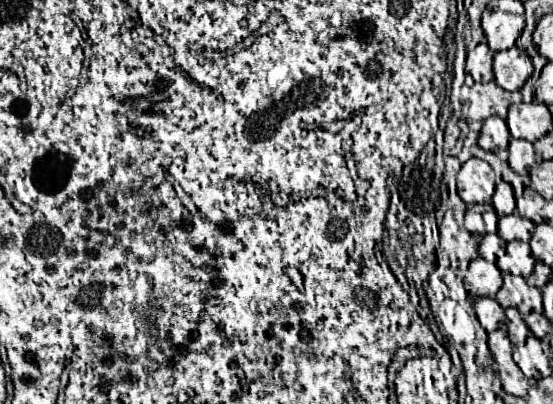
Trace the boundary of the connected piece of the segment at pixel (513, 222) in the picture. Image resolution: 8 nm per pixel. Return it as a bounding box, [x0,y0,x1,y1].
[497,214,535,242]

